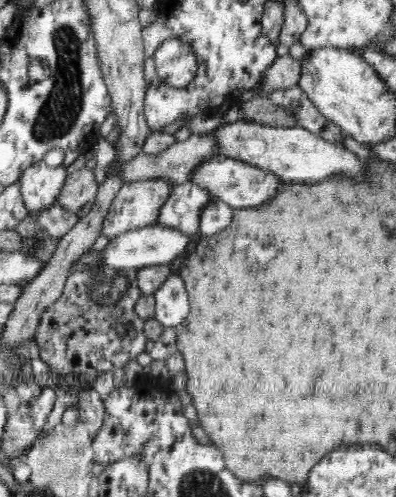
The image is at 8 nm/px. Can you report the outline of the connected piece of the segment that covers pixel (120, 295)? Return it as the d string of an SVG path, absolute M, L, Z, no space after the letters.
M99 262L96 266L75 270L67 278L67 295L63 295L59 303L53 303L41 315L35 334L40 358L51 368L51 372L65 376L71 372L85 375L89 385L101 372L113 372L125 367L129 359L136 359L139 353L145 351L145 343L148 340L143 332L144 321L136 313L136 304L142 294L137 285L136 269L125 271Z

